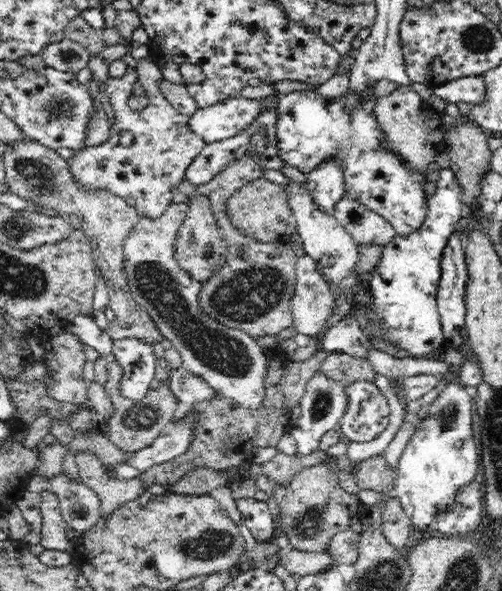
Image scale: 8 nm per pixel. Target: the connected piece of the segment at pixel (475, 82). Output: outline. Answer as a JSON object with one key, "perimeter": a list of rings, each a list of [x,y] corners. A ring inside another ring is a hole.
{"perimeter":[[[467,74],[433,87],[433,93],[448,103],[480,102],[484,98],[484,81],[482,76]]]}

